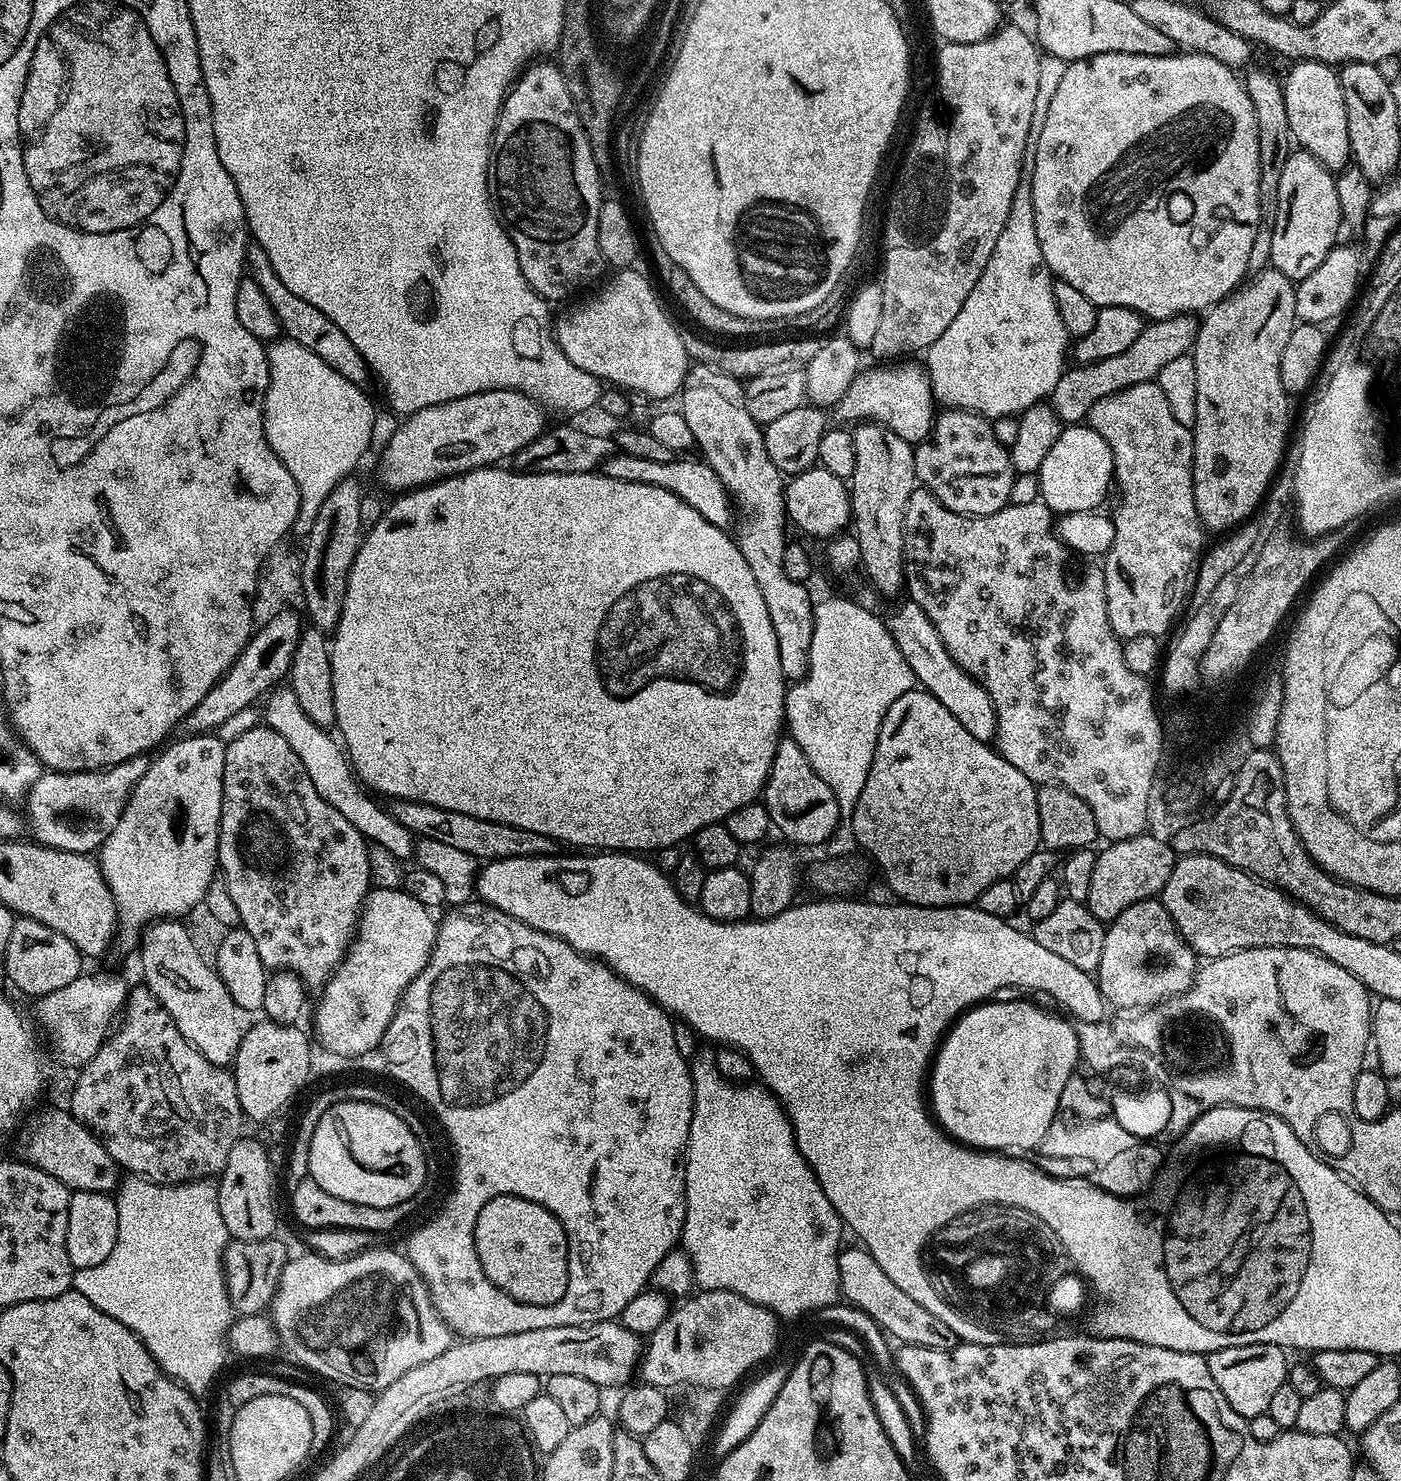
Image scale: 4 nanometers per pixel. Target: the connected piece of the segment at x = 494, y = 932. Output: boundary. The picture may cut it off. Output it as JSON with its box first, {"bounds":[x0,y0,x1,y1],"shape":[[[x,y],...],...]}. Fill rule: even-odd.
{"bounds":[387,902,692,1338],"shape":[[[467,902],[449,907],[447,910],[449,912],[445,914],[444,920],[442,916],[439,921],[436,930],[436,941],[432,947],[430,958],[424,969],[418,974],[418,978],[414,978],[414,982],[410,982],[410,986],[404,991],[404,996],[400,1000],[400,1005],[398,1005],[398,1015],[395,1023],[392,1024],[391,1032],[388,1032],[387,1038],[388,1056],[391,1057],[392,1063],[396,1064],[395,1072],[401,1085],[407,1091],[409,1088],[414,1095],[421,1096],[433,1108],[434,1116],[445,1120],[448,1128],[452,1131],[452,1137],[455,1137],[456,1148],[459,1148],[460,1155],[460,1164],[454,1175],[456,1189],[453,1190],[452,1197],[445,1202],[444,1209],[433,1220],[426,1221],[421,1228],[416,1228],[409,1234],[408,1248],[406,1247],[408,1261],[412,1263],[414,1270],[418,1270],[425,1286],[428,1287],[428,1298],[432,1302],[435,1315],[441,1316],[448,1323],[448,1327],[452,1329],[453,1333],[464,1338],[494,1338],[498,1334],[522,1334],[522,1330],[542,1330],[546,1326],[578,1326],[579,1324],[593,1324],[603,1320],[616,1320],[620,1312],[626,1310],[626,1306],[630,1306],[630,1302],[634,1302],[636,1295],[645,1291],[646,1285],[652,1279],[654,1270],[662,1262],[662,1258],[666,1258],[666,1254],[677,1247],[684,1231],[684,1154],[688,1151],[688,1135],[690,1134],[690,1122],[692,1121],[692,1070],[689,1061],[684,1060],[682,1054],[678,1054],[678,1042],[674,1042],[673,1017],[665,1012],[651,996],[647,996],[642,989],[634,987],[632,983],[618,975],[613,968],[609,968],[603,960],[583,956],[581,952],[574,950],[574,946],[570,946],[562,938],[551,936],[542,930],[534,930],[530,925],[523,924],[518,918],[492,907],[491,904]],[[499,1196],[513,1196],[516,1200],[525,1200],[528,1206],[535,1206],[544,1212],[554,1214],[559,1230],[566,1230],[566,1251],[563,1253],[566,1258],[566,1290],[563,1294],[552,1296],[552,1302],[538,1304],[538,1302],[528,1302],[528,1300],[514,1300],[514,1298],[502,1294],[502,1286],[496,1286],[494,1280],[486,1278],[482,1244],[478,1239],[478,1229],[482,1224],[480,1215],[483,1214],[484,1207],[491,1200],[498,1199]]]}

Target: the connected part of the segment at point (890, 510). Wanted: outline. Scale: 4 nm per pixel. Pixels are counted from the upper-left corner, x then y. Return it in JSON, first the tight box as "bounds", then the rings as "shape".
{"bounds":[850,422,918,597],"shape":[[[860,422],[852,432],[854,438],[854,474],[850,481],[852,497],[852,518],[854,535],[858,538],[858,550],[862,572],[868,575],[867,583],[885,597],[896,596],[905,587],[904,579],[904,519],[906,518],[906,502],[910,502],[910,494],[918,486],[914,470],[914,448],[894,430],[884,424]]]}

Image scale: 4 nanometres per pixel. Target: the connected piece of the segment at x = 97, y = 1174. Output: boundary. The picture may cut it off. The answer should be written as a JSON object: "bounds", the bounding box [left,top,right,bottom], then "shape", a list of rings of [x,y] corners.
{"bounds":[19,1108,122,1194],"shape":[[[52,1108],[49,1112],[42,1113],[24,1133],[22,1132],[19,1133],[19,1136],[21,1135],[20,1140],[24,1143],[23,1159],[27,1163],[36,1165],[37,1168],[46,1170],[46,1174],[50,1174],[50,1178],[58,1178],[58,1182],[62,1182],[72,1192],[106,1192],[112,1194],[117,1191],[122,1180],[120,1165],[114,1162],[114,1158],[110,1158],[106,1146],[102,1146],[99,1138],[89,1128],[82,1126],[82,1122],[78,1122],[72,1117],[71,1111],[59,1112],[58,1109]]]}

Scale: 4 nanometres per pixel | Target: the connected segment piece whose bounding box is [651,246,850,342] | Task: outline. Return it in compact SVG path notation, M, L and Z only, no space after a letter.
M659 246L651 249L652 256L656 259L656 264L660 267L660 276L668 283L668 288L672 291L674 299L680 303L680 308L696 324L701 324L705 333L716 338L728 338L724 336L744 336L740 338L751 338L756 342L771 342L774 340L791 340L797 334L820 334L816 332L831 333L836 323L843 321L846 316L846 305L850 299L850 288L848 292L847 283L841 282L830 290L828 297L806 314L790 314L786 318L770 318L769 320L755 320L754 318L742 318L738 314L730 314L730 310L722 310L722 306L717 306L715 302L710 302L698 286L694 286L694 278L682 270L682 266L675 264L670 258L670 254L663 252Z

